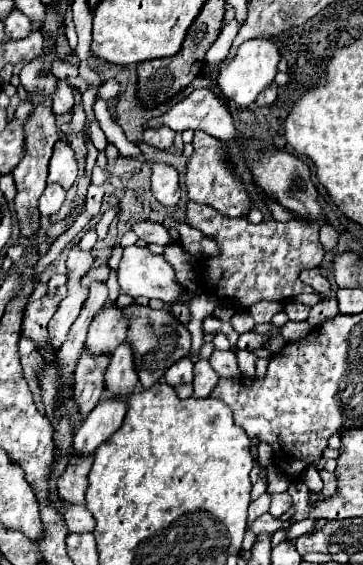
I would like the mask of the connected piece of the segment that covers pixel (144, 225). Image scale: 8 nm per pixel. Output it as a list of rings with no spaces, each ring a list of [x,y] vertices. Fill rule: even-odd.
[[[149,219],[137,221],[133,225],[133,231],[139,235],[139,239],[143,239],[147,243],[157,243],[157,245],[171,243],[171,237],[169,237],[167,229],[161,223],[157,223],[157,221],[149,221]]]

